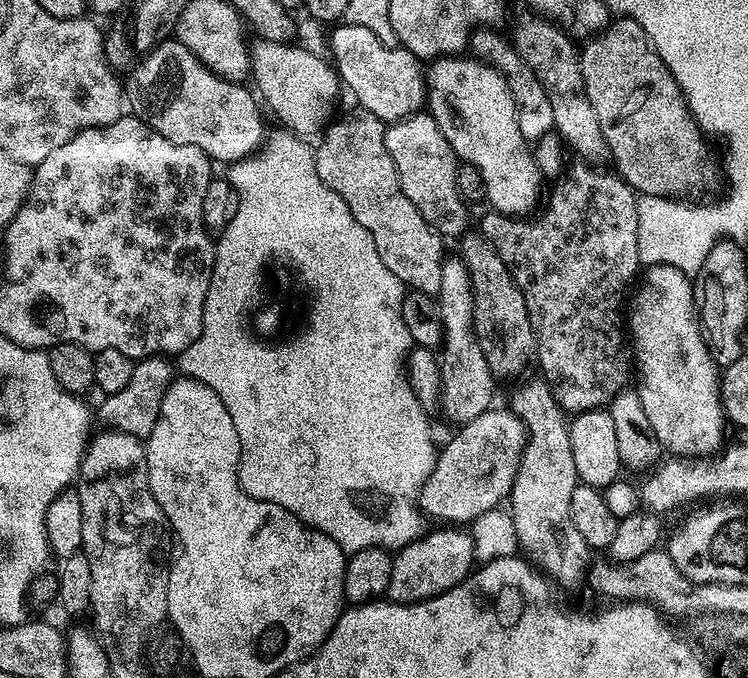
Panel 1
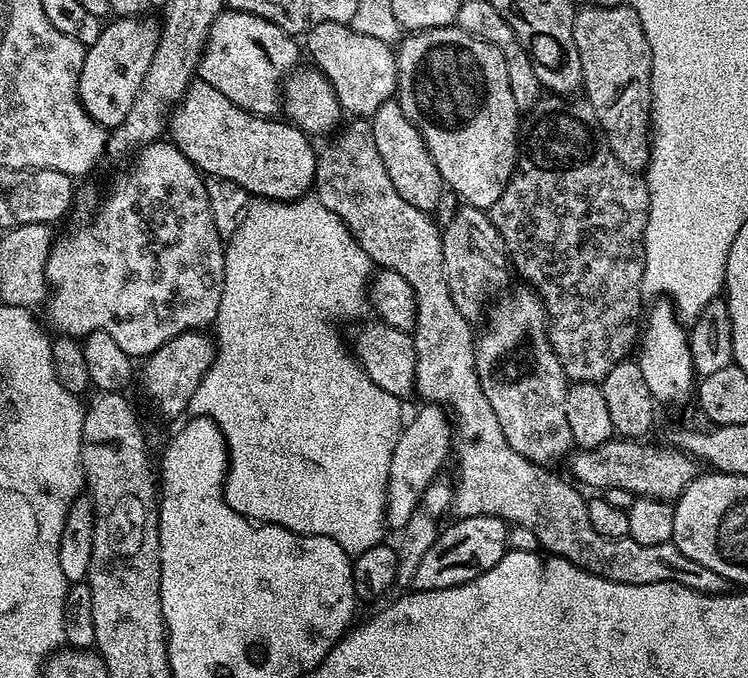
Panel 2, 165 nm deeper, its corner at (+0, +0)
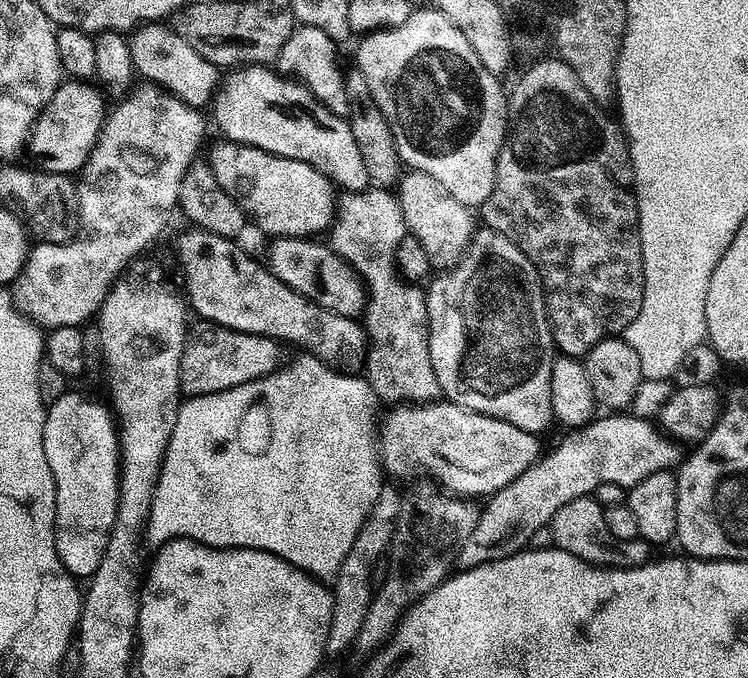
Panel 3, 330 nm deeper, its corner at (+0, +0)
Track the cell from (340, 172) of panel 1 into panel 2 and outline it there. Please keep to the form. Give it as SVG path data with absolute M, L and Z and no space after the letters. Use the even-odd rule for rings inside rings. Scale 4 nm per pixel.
M356 118L351 121L353 124L349 128L341 127L339 131L331 137L333 139L323 149L319 149L316 158L316 182L314 185L314 195L316 199L322 202L322 206L326 206L326 210L330 210L334 214L338 214L338 218L342 218L342 222L352 232L352 236L362 246L362 250L366 250L366 254L371 258L373 265L380 268L389 268L398 274L402 274L402 278L406 278L406 282L410 282L410 286L416 295L416 331L411 333L412 341L416 347L416 391L417 397L421 396L421 401L431 402L443 406L450 413L451 419L454 421L454 460L456 456L456 480L454 479L454 491L452 493L452 507L451 511L457 517L462 516L496 516L499 520L503 520L512 526L519 526L526 530L531 530L534 533L534 538L538 538L541 549L545 553L561 556L570 561L574 566L585 568L592 576L601 576L607 580L613 580L619 584L649 584L650 582L674 582L681 584L687 588L692 588L696 592L702 594L710 594L711 596L718 596L730 588L730 582L726 578L722 578L722 574L714 574L714 570L709 570L706 566L701 566L699 562L694 562L694 558L686 558L686 554L682 554L682 550L678 550L678 546L674 543L659 544L658 546L642 546L642 542L634 542L629 540L627 536L618 538L617 540L608 540L602 534L598 534L598 530L594 530L594 526L590 526L590 518L588 517L588 500L585 493L581 491L575 483L563 480L560 476L555 476L552 470L539 464L534 464L526 459L522 454L518 454L518 450L514 450L510 446L510 442L506 442L506 434L502 434L502 425L498 422L497 416L494 414L494 409L490 407L490 402L486 398L486 394L482 394L482 386L480 379L476 373L476 341L477 337L472 336L473 325L470 321L460 313L458 306L454 306L454 298L450 294L450 286L446 282L446 274L444 273L444 255L442 254L442 246L444 241L442 239L441 229L436 228L436 224L432 221L433 217L427 212L418 210L414 206L410 206L410 202L406 202L406 198L402 198L402 194L398 194L394 182L390 182L390 174L386 174L386 165L382 162L382 154L378 154L378 146L374 146L374 134L372 133L372 125L367 119Z

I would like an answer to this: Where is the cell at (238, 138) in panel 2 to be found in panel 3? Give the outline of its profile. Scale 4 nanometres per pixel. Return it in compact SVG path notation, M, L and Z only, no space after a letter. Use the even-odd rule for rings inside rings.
M227 138L221 139L221 144L216 144L212 148L212 153L209 156L206 156L206 162L212 168L212 173L214 174L214 178L218 178L218 182L226 189L227 192L231 194L231 196L235 196L240 207L244 209L245 213L250 217L251 223L252 220L257 224L258 227L261 228L264 232L269 232L269 237L272 238L283 238L286 236L298 236L301 238L311 237L312 232L320 232L329 227L332 222L332 217L334 215L334 192L332 196L332 188L334 189L333 181L329 180L325 173L321 172L320 169L315 168L312 164L307 164L306 162L302 162L298 158L288 158L286 156L279 156L278 154L274 154L273 152L267 152L262 148L252 148L248 144L240 144L237 142L233 142Z

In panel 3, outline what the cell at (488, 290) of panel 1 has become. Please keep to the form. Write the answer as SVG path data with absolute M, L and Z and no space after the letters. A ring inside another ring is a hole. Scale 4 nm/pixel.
M405 171L398 182L399 188L398 199L407 231L422 242L429 265L436 270L452 268L468 251L468 244L478 227L477 221L472 221L473 209L458 202L458 198L454 198L450 190L438 182L438 178L430 178L430 174L425 172Z

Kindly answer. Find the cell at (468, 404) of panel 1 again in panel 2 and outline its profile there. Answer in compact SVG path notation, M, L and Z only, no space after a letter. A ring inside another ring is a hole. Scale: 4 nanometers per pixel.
M425 403L416 412L412 421L403 425L394 454L390 454L388 497L384 507L384 523L389 529L399 530L410 522L420 507L420 499L433 480L441 475L444 459L449 459L454 448L454 424L449 413L441 405Z

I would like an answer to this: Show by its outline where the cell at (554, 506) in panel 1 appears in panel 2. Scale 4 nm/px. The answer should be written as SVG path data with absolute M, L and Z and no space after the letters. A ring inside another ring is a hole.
M513 287L507 294L501 295L495 301L497 304L491 305L492 310L490 308L487 311L488 329L479 333L476 341L476 373L482 386L482 394L486 394L490 407L494 409L494 414L502 425L502 434L506 434L506 442L510 442L510 446L530 462L552 466L555 460L563 461L574 448L570 422L566 422L566 394L570 381L554 354L552 343L548 341L544 304L531 288L519 287Z

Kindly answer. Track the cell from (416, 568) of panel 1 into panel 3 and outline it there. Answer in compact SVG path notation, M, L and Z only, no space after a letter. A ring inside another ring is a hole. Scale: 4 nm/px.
M604 414L593 419L585 428L577 428L567 433L568 437L553 452L548 451L527 468L514 482L502 486L502 490L493 492L480 508L480 520L476 528L466 538L463 548L458 552L458 564L461 569L482 566L488 560L501 560L529 547L534 530L551 525L554 514L574 498L592 496L602 482L614 482L614 486L624 489L633 488L642 478L675 469L681 463L681 445L673 437L665 434L652 420L643 420L631 414Z

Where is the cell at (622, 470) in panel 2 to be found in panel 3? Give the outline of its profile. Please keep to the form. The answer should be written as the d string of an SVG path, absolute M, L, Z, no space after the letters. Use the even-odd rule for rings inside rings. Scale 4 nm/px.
M408 402L389 412L378 428L383 467L392 468L397 460L404 468L425 468L441 489L461 498L491 496L542 456L537 433L451 402Z

